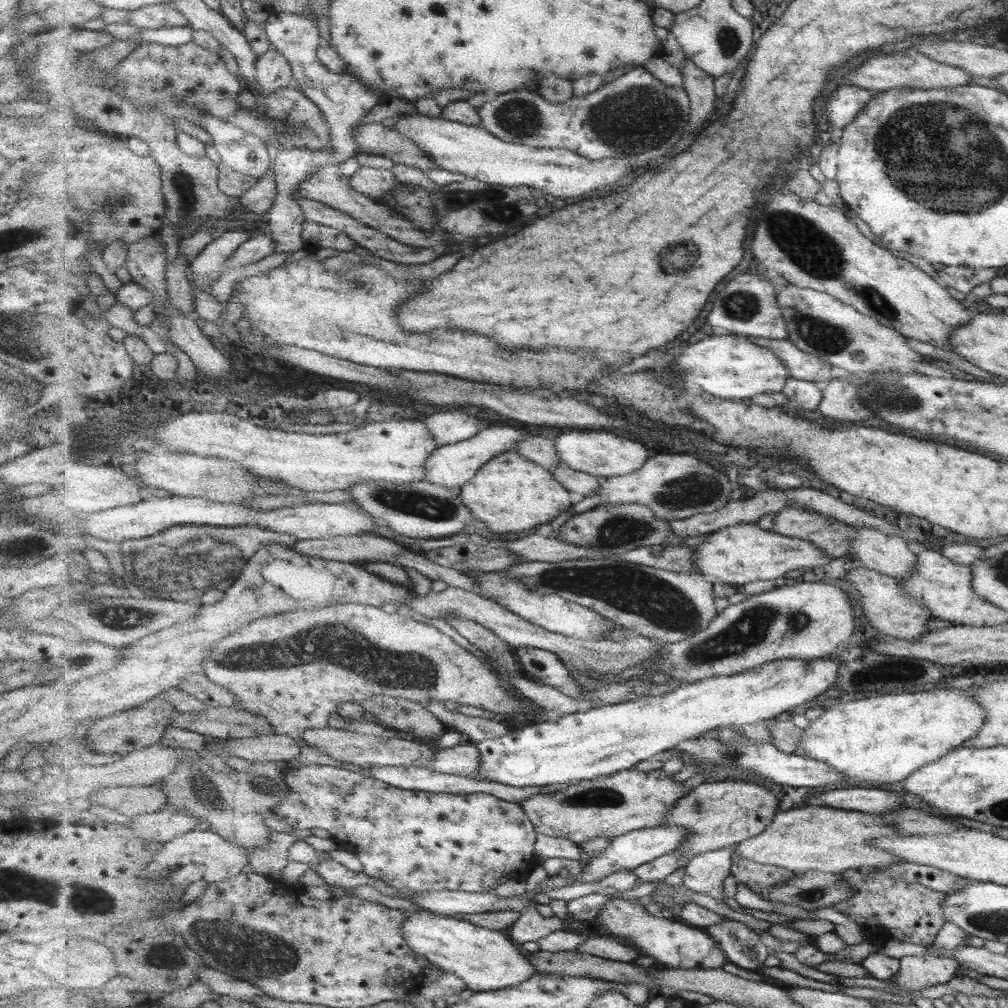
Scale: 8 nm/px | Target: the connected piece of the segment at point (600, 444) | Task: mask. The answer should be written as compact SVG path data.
M567 432L563 436L557 436L555 442L562 462L575 470L604 478L634 473L650 457L649 450L641 442L633 442L609 432Z

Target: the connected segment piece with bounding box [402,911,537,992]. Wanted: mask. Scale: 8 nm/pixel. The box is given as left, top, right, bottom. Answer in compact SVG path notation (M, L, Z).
M415 911L402 924L402 934L415 954L462 978L475 992L500 991L516 987L537 974L534 963L507 932L489 930L455 917Z

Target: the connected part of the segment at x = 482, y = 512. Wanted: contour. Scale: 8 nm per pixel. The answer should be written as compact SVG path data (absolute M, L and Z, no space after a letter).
M509 450L486 462L478 473L462 486L460 495L479 522L485 522L491 532L508 534L508 532L531 530L531 528L547 524L551 520L555 520L557 516L561 516L563 512L567 512L573 506L569 491L546 467L539 466L539 463L535 464L517 451Z

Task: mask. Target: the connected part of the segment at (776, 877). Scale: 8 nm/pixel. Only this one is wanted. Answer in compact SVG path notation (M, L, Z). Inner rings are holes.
M737 845L732 854L732 876L737 883L745 884L749 889L761 896L777 883L785 883L789 878L794 878L795 873L789 869L766 865L760 862L752 861L738 853Z

